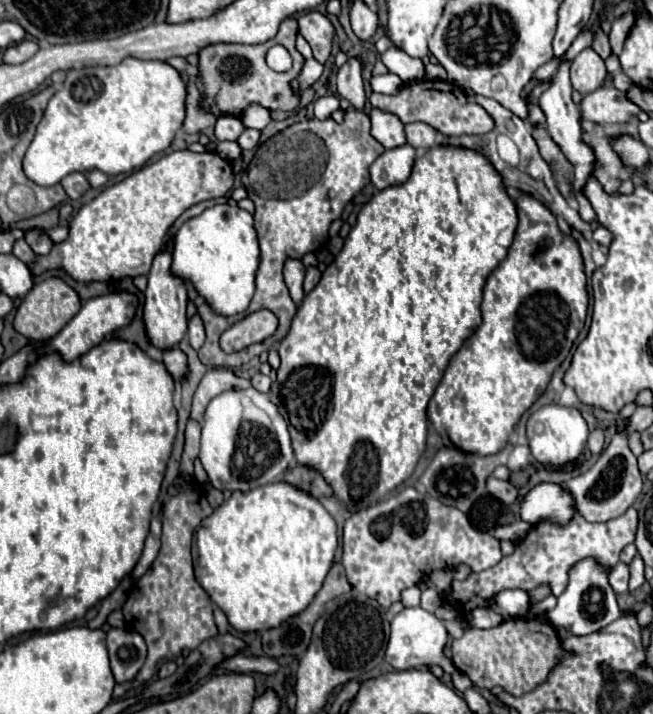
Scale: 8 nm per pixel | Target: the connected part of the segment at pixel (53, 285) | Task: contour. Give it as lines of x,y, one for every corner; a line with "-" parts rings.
52,276
48,280
40,280
32,286
32,290
24,296
22,304
16,310
16,318
14,318
14,326
20,334
24,334
30,340
48,340
54,334
58,334
62,330
62,326
66,326
66,322
82,308
80,296
78,292
68,286
62,278

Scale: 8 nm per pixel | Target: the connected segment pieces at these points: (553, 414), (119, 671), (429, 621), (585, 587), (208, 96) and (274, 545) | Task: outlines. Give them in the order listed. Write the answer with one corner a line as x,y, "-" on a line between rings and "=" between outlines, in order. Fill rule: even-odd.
548,404
536,410
528,422
526,422
526,436
532,450
532,456
538,464
544,466
564,466
568,462
574,462
584,450
586,450
586,438
588,438
588,424
582,418
582,414
576,408
570,406
558,406
=
112,628
108,630
108,654
114,680
118,684
130,682
146,660
146,644
138,632
=
404,608
392,620
386,660
396,670
414,670
414,668
422,668
422,666
430,666
430,664
438,664
442,668
446,664
450,666
450,660
444,658
444,652
442,652
446,646
446,640
448,640
448,632
440,618
436,618
434,614
430,614
422,608
=
586,558
586,562
578,562
578,566
574,566
574,570
570,570
568,588
558,598
556,608
552,612
548,612
548,620
554,626
564,626
574,636
588,636
592,632
602,630
612,620
620,618
622,610
618,608
616,594
610,590
610,584
606,582
606,578
608,578
608,572
598,570
598,564
590,562
590,558
=
286,18
280,24
280,30
276,38
270,42
258,44
258,46
238,46
238,44
218,44
218,46
206,46
206,50
198,52
198,74
202,84
202,102
200,108
214,114
214,116
242,116
244,110
250,104
260,104
268,110
294,110
300,104
300,94
296,88
292,88
292,80
296,80
302,72
304,58
296,50
296,36
298,36
298,22
296,18
-
274,44
286,46
286,50
292,54
294,66
286,74
278,74
266,64
266,52
-
274,96
280,96
274,100
=
272,482
250,492
232,492
228,500
202,520
192,548
194,574
210,600
222,608
228,622
238,632
258,632
278,626
282,618
300,614
310,604
310,598
322,588
332,566
336,546
336,522
324,506
308,492
288,482

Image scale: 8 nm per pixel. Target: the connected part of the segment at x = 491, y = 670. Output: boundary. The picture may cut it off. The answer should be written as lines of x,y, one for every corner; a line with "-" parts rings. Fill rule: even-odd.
504,620
496,628
472,628
452,640
452,662
462,674
470,676
476,688
492,690
500,686
516,698
540,686
562,654
564,650
548,620

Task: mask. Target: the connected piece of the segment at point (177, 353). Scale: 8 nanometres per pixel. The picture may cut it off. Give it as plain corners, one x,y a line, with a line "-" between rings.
180,348
166,350
162,356
162,362
164,362
166,370
170,372
170,376
174,378
174,382
184,380
188,376
188,358

